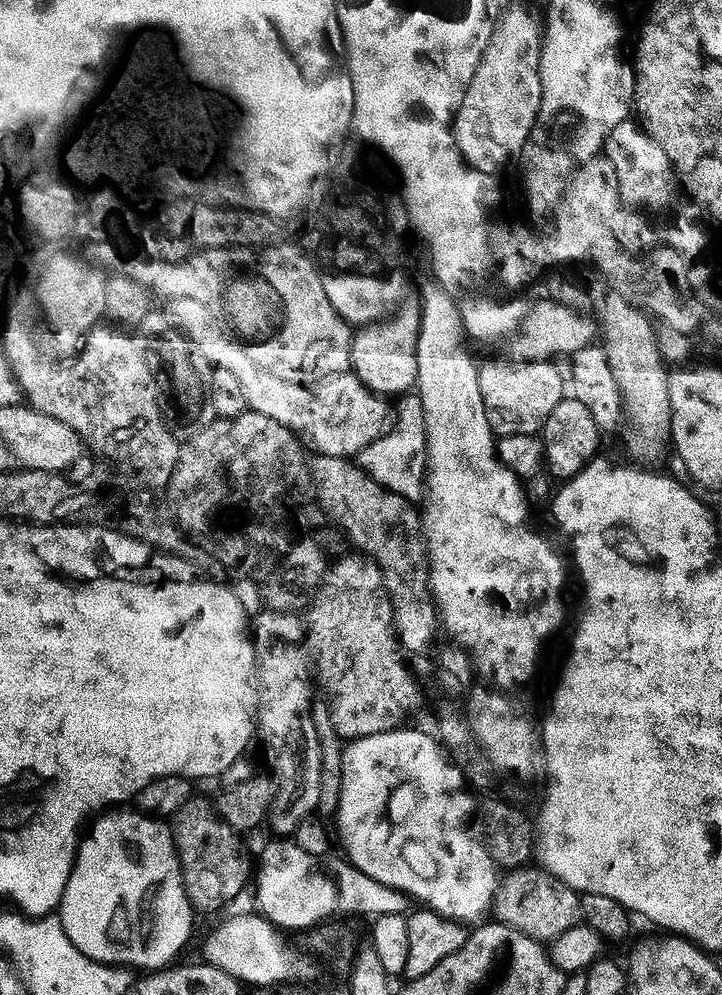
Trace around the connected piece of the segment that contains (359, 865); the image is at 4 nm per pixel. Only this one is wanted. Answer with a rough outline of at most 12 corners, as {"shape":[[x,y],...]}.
{"shape":[[435,735],[344,749],[347,859],[479,925],[502,872]]}

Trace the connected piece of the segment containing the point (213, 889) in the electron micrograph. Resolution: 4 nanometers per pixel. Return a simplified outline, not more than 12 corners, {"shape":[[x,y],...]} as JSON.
{"shape":[[193,798],[175,825],[184,888],[220,912],[254,876],[241,833]]}

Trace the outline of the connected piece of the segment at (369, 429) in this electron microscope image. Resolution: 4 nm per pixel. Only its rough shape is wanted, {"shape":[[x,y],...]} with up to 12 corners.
{"shape":[[177,299],[199,359],[230,370],[251,411],[319,455],[356,458],[385,434],[389,401],[356,375],[282,382],[206,302]]}

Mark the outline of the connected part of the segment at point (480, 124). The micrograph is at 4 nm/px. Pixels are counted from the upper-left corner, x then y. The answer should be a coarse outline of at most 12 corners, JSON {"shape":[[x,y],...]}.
{"shape":[[499,17],[456,113],[482,173],[527,153],[542,106],[542,20]]}

